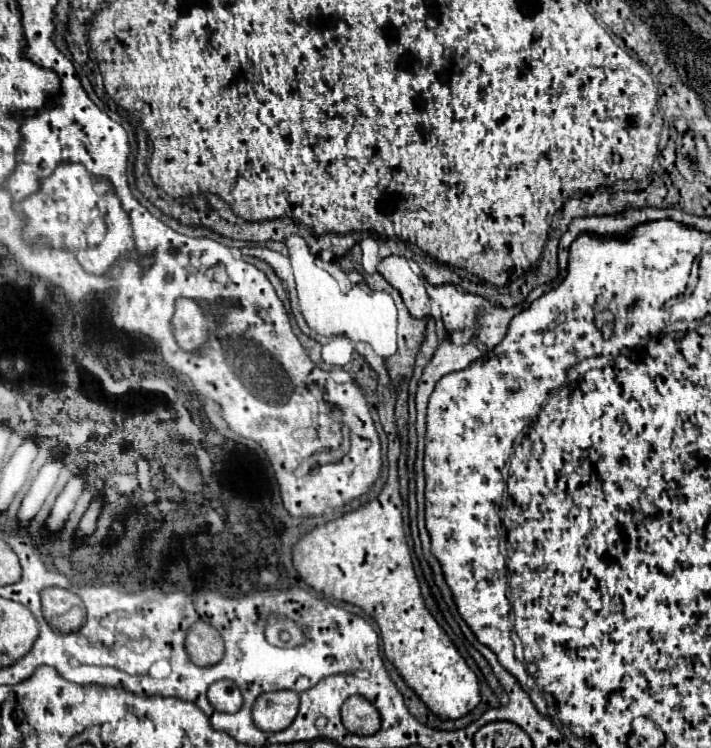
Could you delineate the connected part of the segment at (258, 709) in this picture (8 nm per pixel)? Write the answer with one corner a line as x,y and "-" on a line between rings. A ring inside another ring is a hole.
296,691
262,693
252,709
252,719
262,731
284,731
298,715
300,695

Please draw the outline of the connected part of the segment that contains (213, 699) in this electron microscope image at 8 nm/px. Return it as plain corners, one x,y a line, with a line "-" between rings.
222,679
222,681
216,681
210,685
208,701
212,703
212,707
216,711
224,711
224,713
236,713
244,703
242,693
236,687
236,683
228,681
228,679

